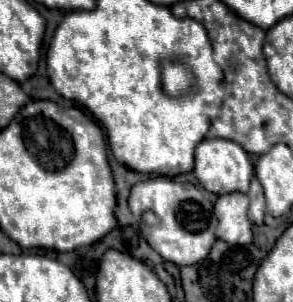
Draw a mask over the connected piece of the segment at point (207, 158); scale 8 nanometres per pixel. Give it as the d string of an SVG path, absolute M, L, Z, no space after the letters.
M203 140L195 148L195 178L199 184L213 194L225 194L225 192L247 192L249 180L253 176L253 164L249 160L249 154L231 140Z

